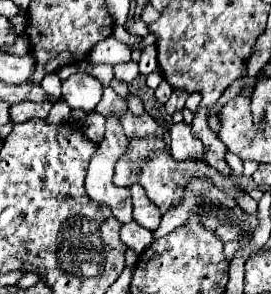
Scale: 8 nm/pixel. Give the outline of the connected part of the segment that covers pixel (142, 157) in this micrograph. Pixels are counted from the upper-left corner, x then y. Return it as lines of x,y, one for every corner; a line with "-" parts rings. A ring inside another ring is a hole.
147,135
147,137
131,137
127,145
127,153
117,161
113,183
119,187
131,187
133,181
143,185
149,199
159,208
164,215
172,205
177,205
183,200
183,190
191,179
207,177
214,185
221,188
233,201
239,199
239,183
233,177
225,177
219,171
209,167
203,161
175,161
167,151
163,135

